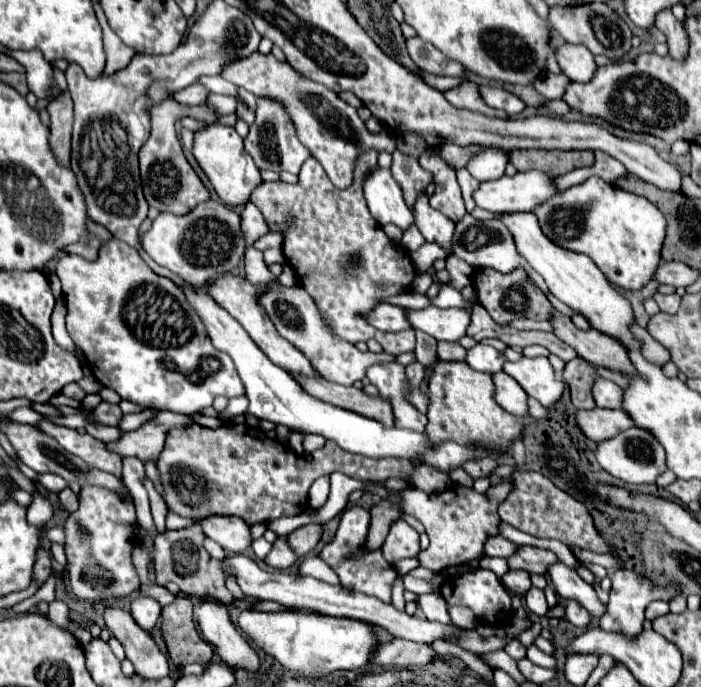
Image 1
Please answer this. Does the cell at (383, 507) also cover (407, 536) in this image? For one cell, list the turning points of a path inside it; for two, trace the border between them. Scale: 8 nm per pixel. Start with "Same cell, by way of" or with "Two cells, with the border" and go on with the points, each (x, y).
Two cells, with the border (381, 549), (382, 544), (384, 544), (386, 536), (388, 535), (391, 523), (395, 522), (398, 518), (402, 517)

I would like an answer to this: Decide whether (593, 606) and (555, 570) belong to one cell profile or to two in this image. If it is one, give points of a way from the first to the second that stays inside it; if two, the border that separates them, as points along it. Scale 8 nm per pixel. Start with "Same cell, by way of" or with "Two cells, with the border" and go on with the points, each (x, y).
Same cell, by way of (573, 588)

